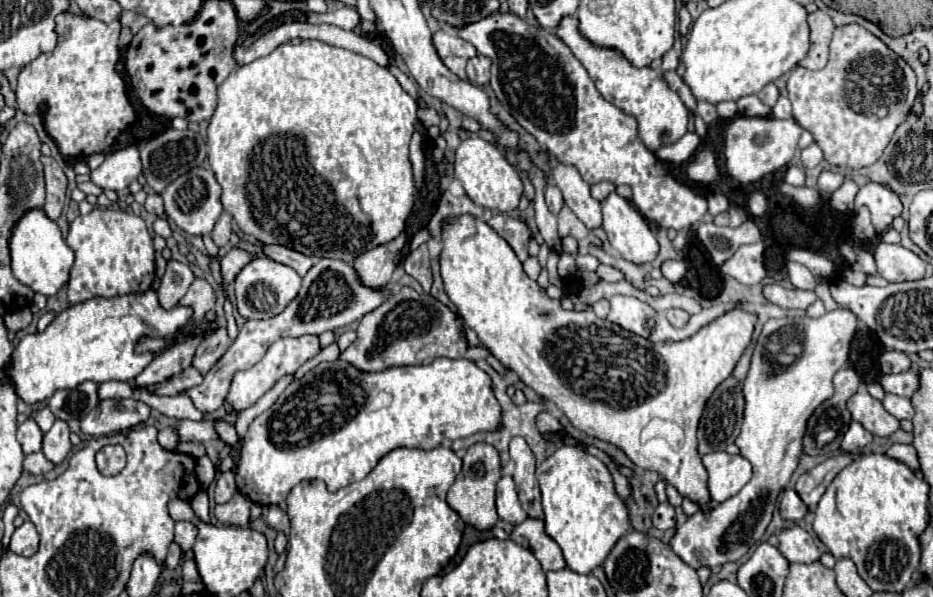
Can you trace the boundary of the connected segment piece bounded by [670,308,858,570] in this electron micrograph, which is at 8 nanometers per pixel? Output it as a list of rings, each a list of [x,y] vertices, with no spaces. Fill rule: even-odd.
[[[836,308],[832,312],[826,312],[820,318],[774,318],[768,320],[762,328],[762,334],[758,338],[748,378],[744,380],[744,424],[740,428],[740,434],[736,438],[736,446],[740,448],[740,454],[750,460],[752,464],[752,478],[750,482],[732,498],[728,498],[722,504],[700,508],[694,516],[690,516],[682,526],[678,526],[674,538],[672,538],[672,550],[694,570],[708,566],[722,566],[728,562],[738,562],[744,554],[750,552],[750,548],[762,538],[766,526],[772,520],[772,512],[776,506],[776,498],[780,490],[788,484],[794,468],[798,466],[798,456],[802,454],[802,434],[806,432],[806,422],[810,414],[826,400],[832,398],[834,386],[832,376],[836,370],[840,370],[848,362],[850,344],[858,330],[858,316],[852,314],[848,308]],[[768,352],[788,352],[792,358],[792,364],[784,364],[776,360],[776,356],[766,356]]]

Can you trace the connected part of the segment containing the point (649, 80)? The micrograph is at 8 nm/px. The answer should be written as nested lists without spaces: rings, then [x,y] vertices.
[[[566,16],[556,26],[556,36],[572,50],[572,54],[586,68],[590,78],[594,80],[598,92],[614,106],[632,114],[638,120],[638,136],[642,138],[648,150],[656,150],[662,144],[672,144],[680,140],[688,130],[688,108],[680,100],[680,96],[670,90],[668,82],[662,78],[662,72],[654,68],[634,68],[620,50],[602,48],[584,38],[578,30],[578,18]]]

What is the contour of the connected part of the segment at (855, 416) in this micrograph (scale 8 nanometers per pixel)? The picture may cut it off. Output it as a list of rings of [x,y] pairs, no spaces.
[[[856,392],[848,400],[848,410],[852,420],[860,422],[874,436],[890,436],[898,430],[898,420],[884,410],[884,406],[874,400],[868,392]]]

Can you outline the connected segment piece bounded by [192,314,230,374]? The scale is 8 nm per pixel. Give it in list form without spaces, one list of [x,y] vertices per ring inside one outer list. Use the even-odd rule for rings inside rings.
[[[220,314],[218,328],[210,336],[206,336],[204,342],[198,346],[192,366],[196,366],[198,370],[202,370],[202,374],[206,374],[222,358],[222,354],[228,350],[228,346],[230,346],[230,338],[226,334],[226,320]]]

